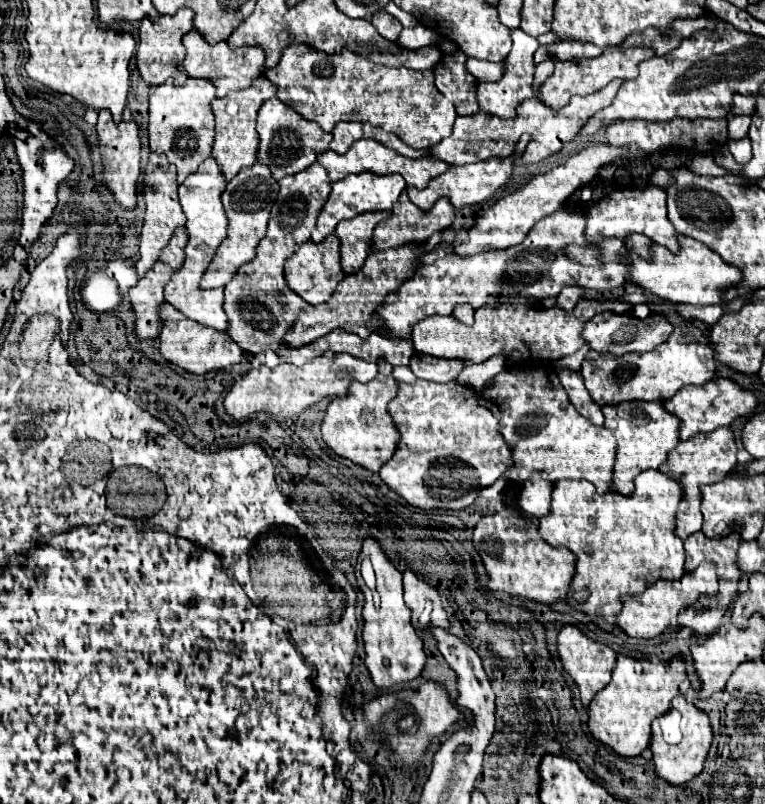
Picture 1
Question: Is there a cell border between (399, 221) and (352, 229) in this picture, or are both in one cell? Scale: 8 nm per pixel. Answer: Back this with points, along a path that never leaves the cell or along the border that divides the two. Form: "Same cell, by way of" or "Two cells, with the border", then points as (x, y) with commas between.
Two cells, with the border (371, 251), (370, 246), (374, 230), (378, 227), (378, 224), (383, 219), (387, 219), (387, 217), (391, 216), (391, 211)

